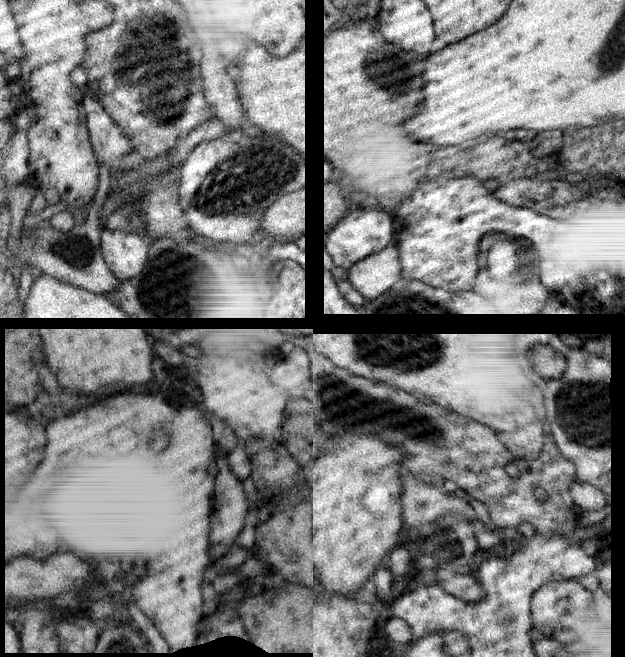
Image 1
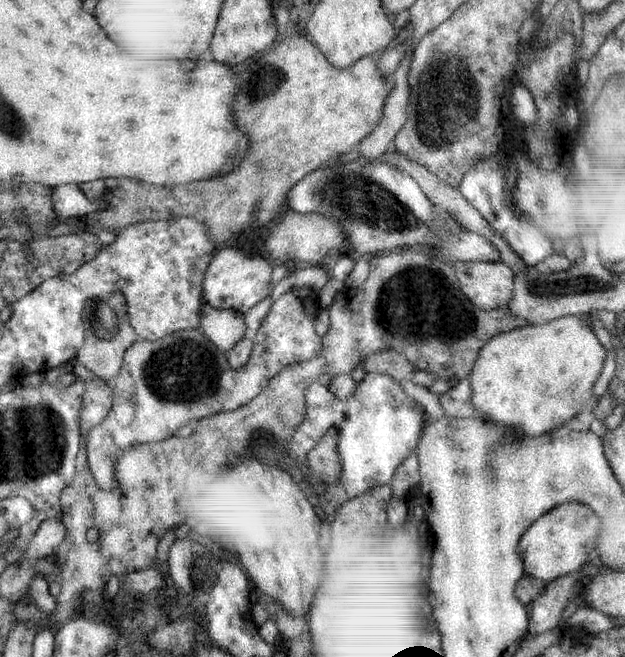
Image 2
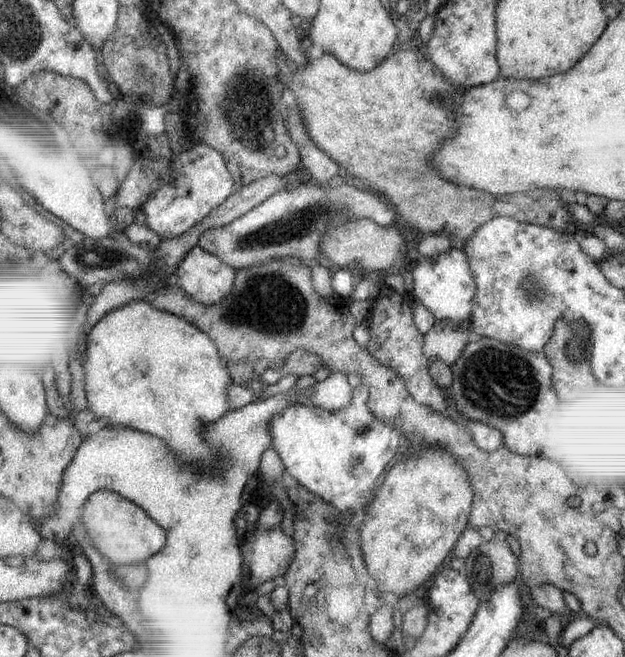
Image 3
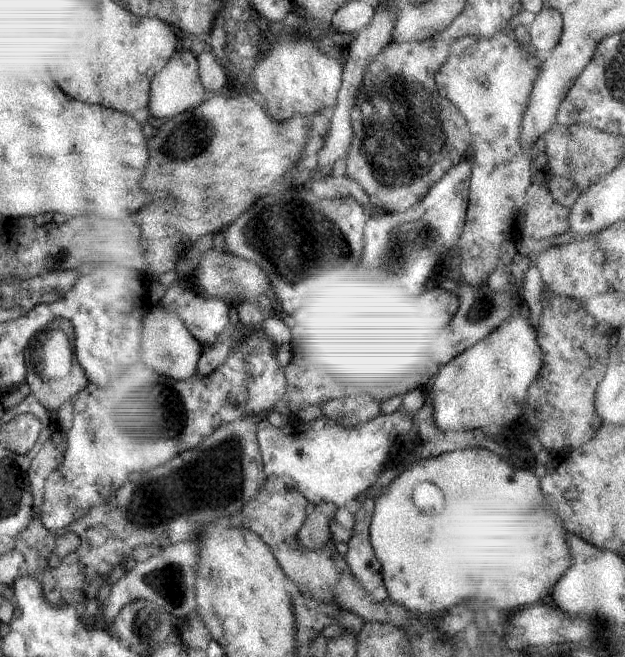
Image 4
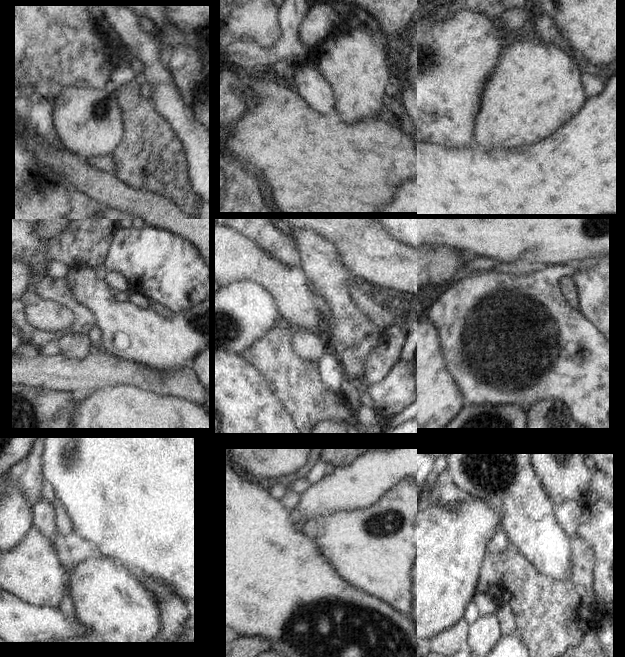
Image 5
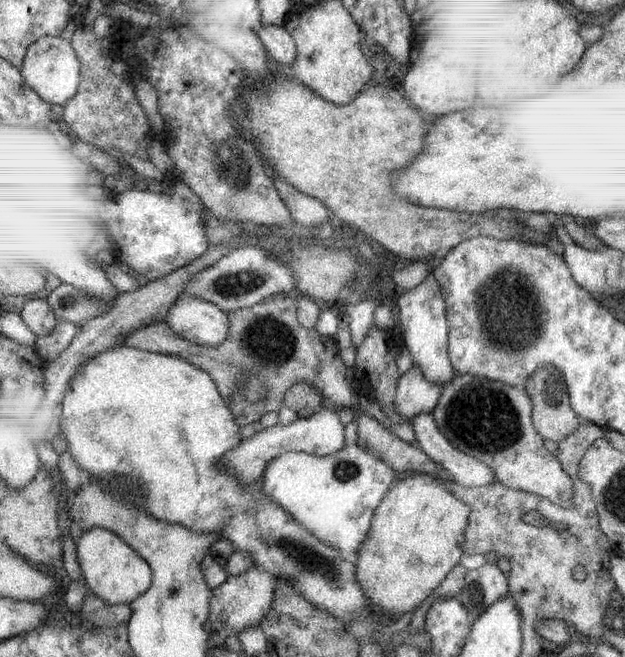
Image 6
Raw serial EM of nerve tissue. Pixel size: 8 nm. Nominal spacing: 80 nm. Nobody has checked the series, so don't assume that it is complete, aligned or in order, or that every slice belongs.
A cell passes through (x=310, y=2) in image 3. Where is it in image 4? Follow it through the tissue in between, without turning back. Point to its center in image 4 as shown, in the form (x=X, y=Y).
(x=356, y=15)

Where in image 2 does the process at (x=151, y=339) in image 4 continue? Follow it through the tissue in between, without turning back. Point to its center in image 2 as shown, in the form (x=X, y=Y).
(x=225, y=328)

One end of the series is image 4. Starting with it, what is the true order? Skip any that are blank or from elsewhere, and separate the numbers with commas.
4, 1, 2, 3, 6, 5

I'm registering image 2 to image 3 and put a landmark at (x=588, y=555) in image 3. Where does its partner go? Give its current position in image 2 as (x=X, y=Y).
(x=93, y=544)

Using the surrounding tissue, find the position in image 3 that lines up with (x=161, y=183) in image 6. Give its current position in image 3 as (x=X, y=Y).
(x=187, y=138)

